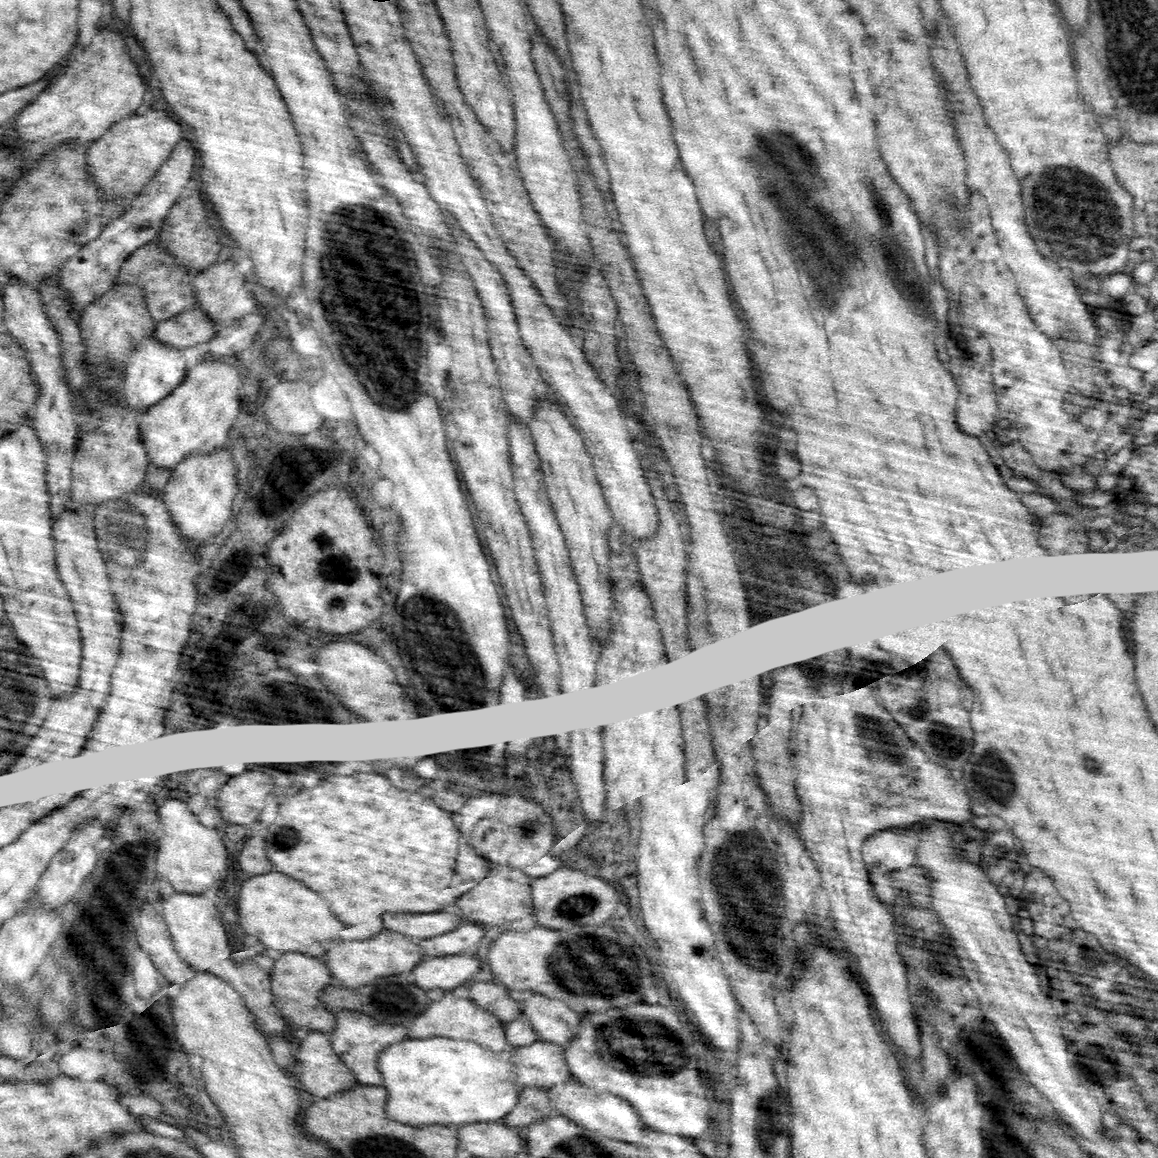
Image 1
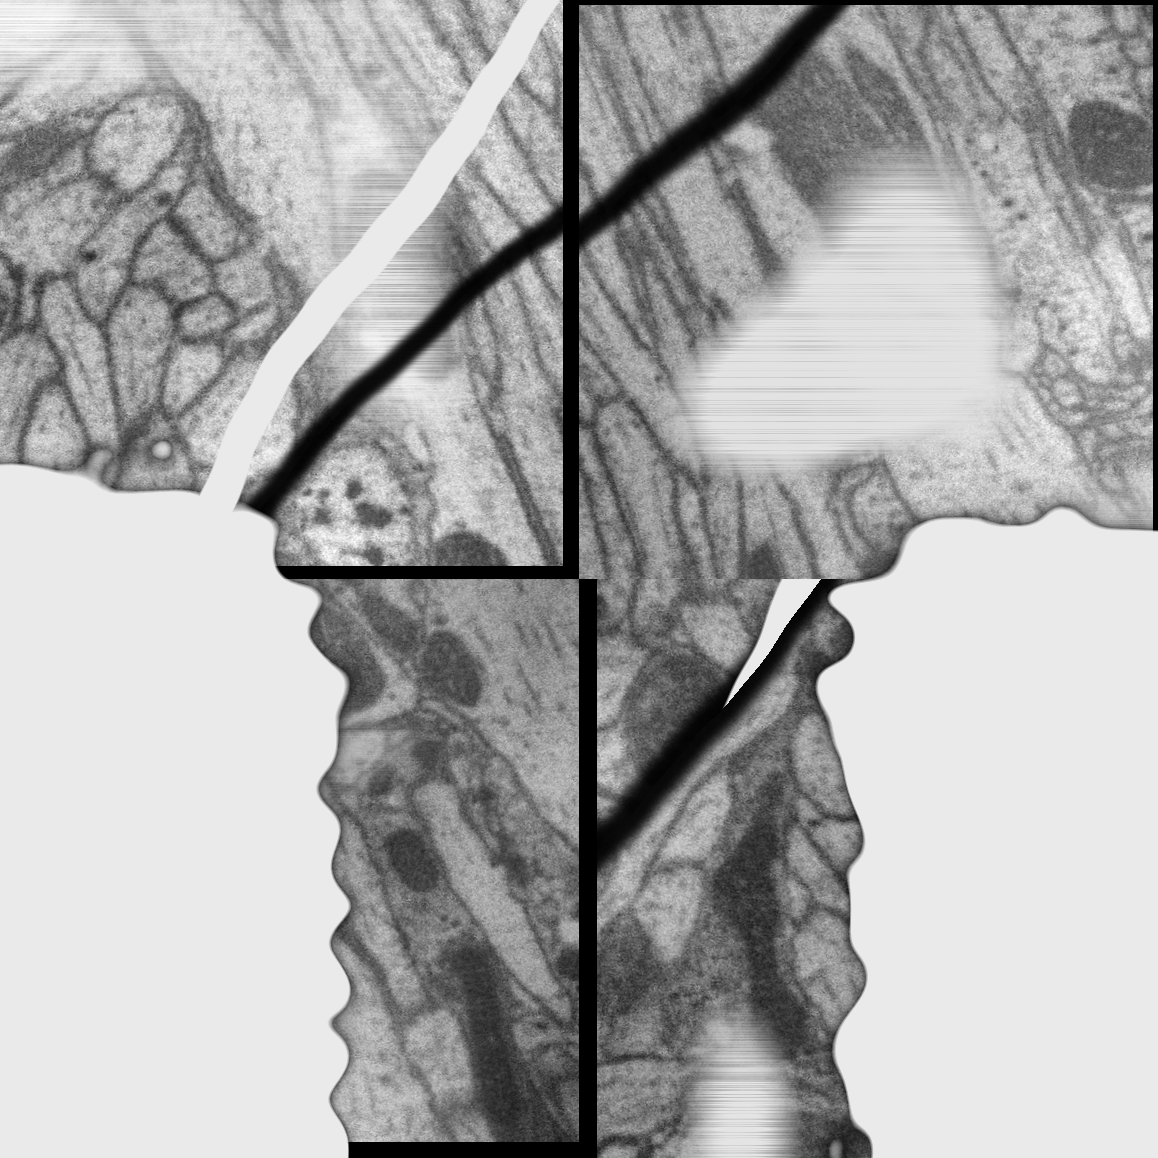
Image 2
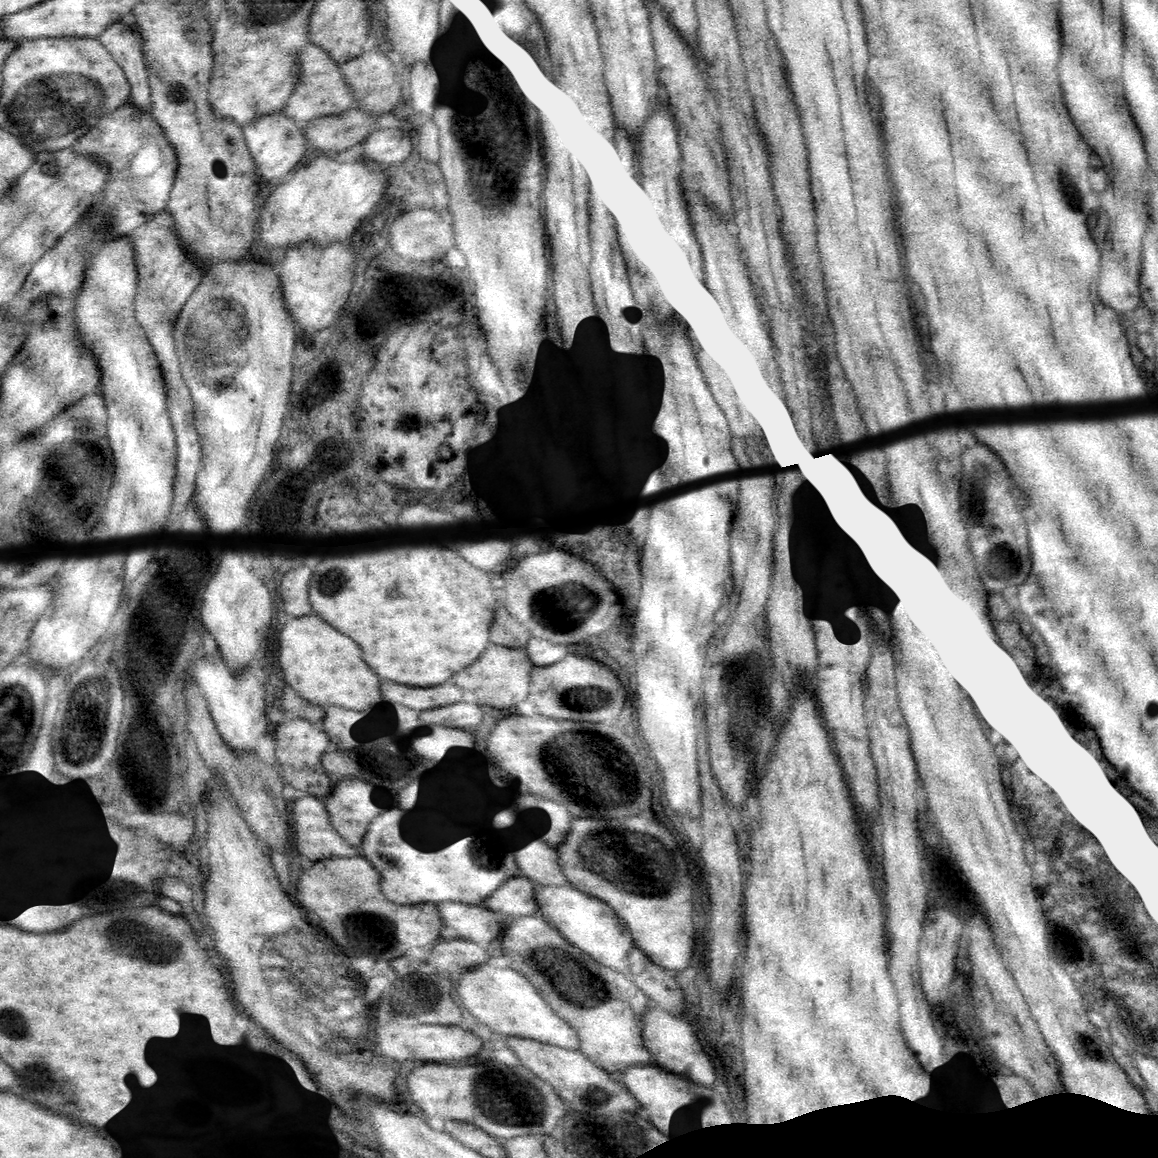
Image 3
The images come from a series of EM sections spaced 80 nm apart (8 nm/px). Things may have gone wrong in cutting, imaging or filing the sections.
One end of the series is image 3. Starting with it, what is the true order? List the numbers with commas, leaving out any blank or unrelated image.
3, 1, 2

